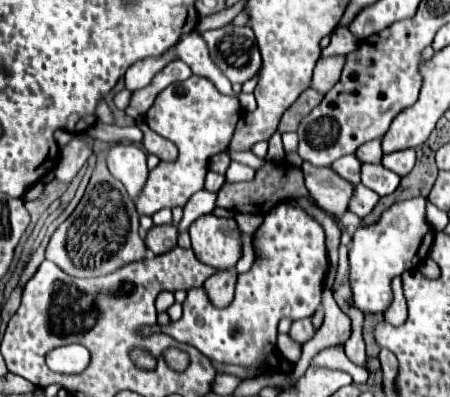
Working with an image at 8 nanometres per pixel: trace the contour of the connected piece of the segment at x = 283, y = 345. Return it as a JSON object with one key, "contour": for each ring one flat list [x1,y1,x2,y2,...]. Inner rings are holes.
{"contour":[[278,334,278,350,290,360,290,362,298,362,300,354,302,354,302,344,294,342,288,334]]}

